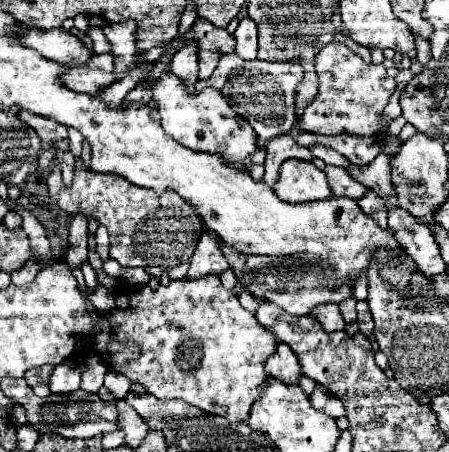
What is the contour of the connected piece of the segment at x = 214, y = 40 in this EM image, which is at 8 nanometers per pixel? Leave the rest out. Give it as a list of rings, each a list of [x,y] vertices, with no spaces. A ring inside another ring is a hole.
[[[197,18],[193,30],[193,38],[199,42],[199,78],[205,80],[213,74],[219,58],[235,50],[235,36],[203,18]]]

